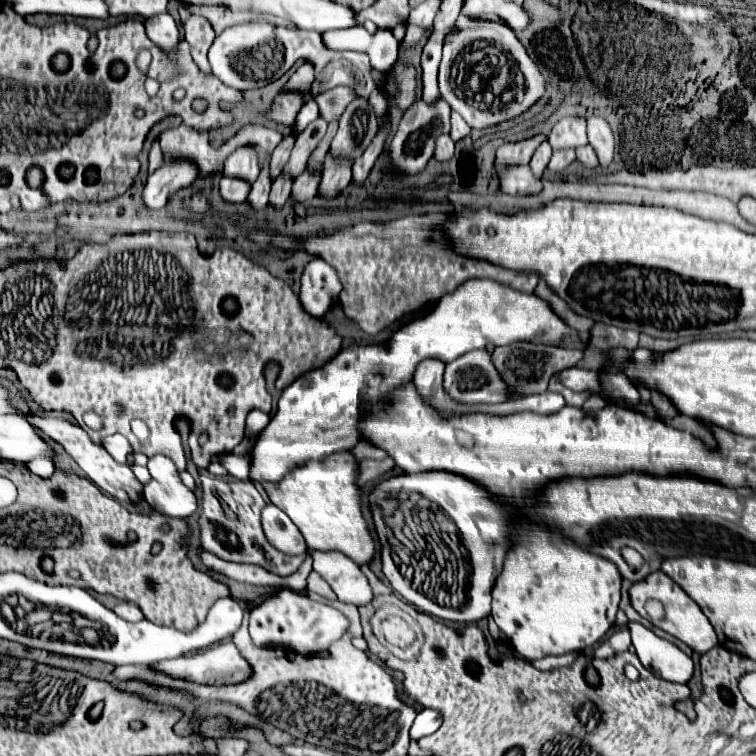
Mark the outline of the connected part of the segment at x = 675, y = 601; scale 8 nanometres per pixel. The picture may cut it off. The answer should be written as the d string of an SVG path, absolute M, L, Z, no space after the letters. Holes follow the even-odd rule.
M656 571L656 573L648 575L644 581L634 583L634 585L630 587L630 599L632 599L632 607L634 607L644 619L648 619L652 625L660 627L662 631L670 633L672 637L680 639L680 641L686 643L692 651L696 651L696 653L706 653L708 649L712 649L712 647L718 645L714 627L710 625L708 617L706 617L706 615L698 609L698 605L696 605L670 577L666 577L662 571ZM650 599L656 599L656 601L662 603L662 607L664 607L664 617L662 617L662 619L652 619L652 617L646 613L644 605L646 605L646 601L650 601Z

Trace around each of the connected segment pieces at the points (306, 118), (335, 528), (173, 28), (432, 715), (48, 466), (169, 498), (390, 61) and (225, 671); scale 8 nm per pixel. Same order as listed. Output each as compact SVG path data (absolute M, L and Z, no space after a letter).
M308 101L308 105L304 105L304 109L298 113L298 119L292 127L292 135L298 137L312 121L318 119L318 109L316 109L316 103L314 101Z
M350 452L336 453L320 459L320 461L308 461L306 465L290 471L282 481L278 483L268 483L262 481L262 487L266 489L270 501L280 507L292 523L300 529L302 537L306 539L306 545L314 551L340 551L346 557L350 557L356 565L370 565L374 559L374 541L368 531L368 523L362 519L362 505L360 505L360 489L356 485L358 479L358 463L354 455Z
M162 13L162 15L156 15L156 17L150 17L146 19L146 33L148 37L162 49L170 51L178 45L178 27L176 21L172 19L168 13Z
M420 709L410 727L410 739L418 741L420 737L432 735L440 725L442 725L442 717L436 709Z
M44 455L28 461L26 467L40 477L50 477L55 470L54 463L52 463L48 457L44 457Z
M154 455L148 459L146 467L152 479L144 485L142 493L150 507L170 517L190 517L198 509L194 491L182 483L172 459Z
M364 27L356 29L336 29L326 31L322 41L328 49L334 51L358 51L370 57L370 65L382 73L392 71L398 59L398 41L388 29L378 29L376 33L368 33Z
M216 643L202 653L160 661L154 667L172 677L204 681L208 685L244 681L250 673L248 663L240 657L240 653L224 653L224 643Z

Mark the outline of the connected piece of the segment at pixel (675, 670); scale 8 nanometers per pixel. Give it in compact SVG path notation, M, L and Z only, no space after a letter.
M628 621L632 645L640 663L652 673L672 683L688 683L692 677L692 659L684 655L674 643L654 635L640 623Z

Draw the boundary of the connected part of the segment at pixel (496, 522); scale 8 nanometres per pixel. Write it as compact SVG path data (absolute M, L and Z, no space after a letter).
M452 473L398 475L382 481L370 495L378 541L382 545L382 569L390 587L418 611L452 623L476 623L490 615L490 591L500 575L504 553L510 549L508 519L512 509L490 499L480 485L452 477Z

